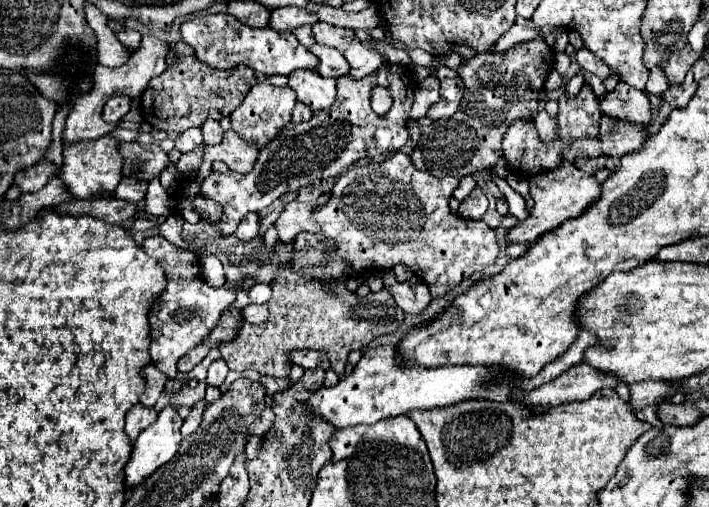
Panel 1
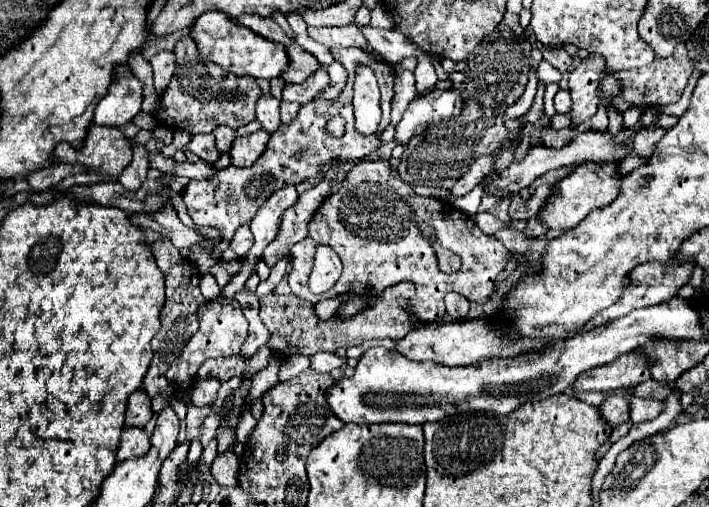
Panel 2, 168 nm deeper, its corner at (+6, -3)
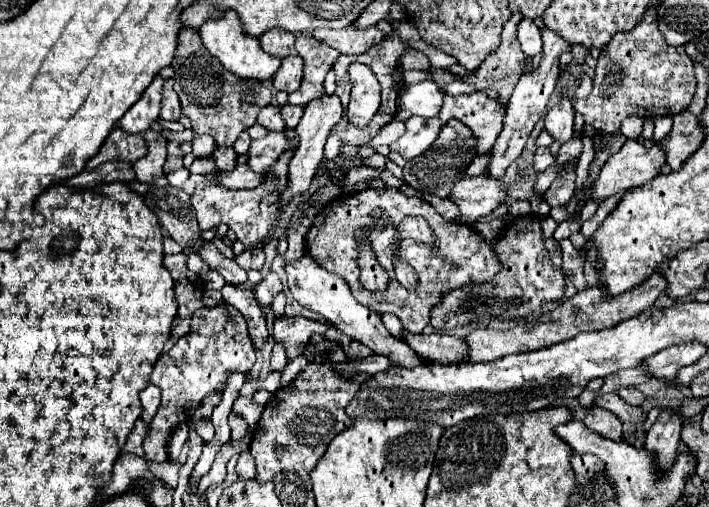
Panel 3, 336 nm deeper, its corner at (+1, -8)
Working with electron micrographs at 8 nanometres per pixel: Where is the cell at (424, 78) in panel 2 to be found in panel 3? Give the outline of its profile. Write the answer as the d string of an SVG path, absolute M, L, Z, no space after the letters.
M423 80L423 82L417 82L417 84L409 84L399 96L397 118L407 120L415 114L431 118L439 112L443 96L445 94L439 90L439 84L433 82L433 80Z

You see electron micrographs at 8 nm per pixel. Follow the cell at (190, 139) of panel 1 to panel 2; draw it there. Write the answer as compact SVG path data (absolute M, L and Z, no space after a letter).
M194 135L192 141L182 151L192 151L208 163L216 163L220 159L220 151L214 143L214 135Z

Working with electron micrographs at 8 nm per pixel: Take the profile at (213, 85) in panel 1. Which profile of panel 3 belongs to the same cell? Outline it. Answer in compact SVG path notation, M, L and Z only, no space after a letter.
M183 28L179 32L179 46L171 66L175 70L175 92L179 94L183 114L193 124L193 132L213 136L217 146L233 146L239 132L257 124L257 114L271 102L271 92L263 82L237 78L225 70L207 52L197 30Z

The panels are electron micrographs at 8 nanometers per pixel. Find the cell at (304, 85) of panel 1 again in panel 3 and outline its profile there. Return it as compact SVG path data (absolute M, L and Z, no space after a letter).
M299 34L295 48L299 56L303 56L305 60L305 74L299 90L289 94L289 102L305 106L325 92L323 88L325 74L337 60L339 52L335 52L333 48L327 48L325 44L319 44L311 34Z

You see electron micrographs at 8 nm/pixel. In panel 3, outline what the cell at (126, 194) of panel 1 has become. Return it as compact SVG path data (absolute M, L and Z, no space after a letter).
M147 130L143 134L147 140L147 154L133 164L135 180L137 182L153 182L155 178L163 176L163 164L167 156L167 140L157 130Z

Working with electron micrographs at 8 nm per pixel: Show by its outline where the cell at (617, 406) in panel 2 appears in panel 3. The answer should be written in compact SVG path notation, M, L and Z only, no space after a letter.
M599 406L589 408L583 422L587 424L587 428L595 430L597 434L601 434L605 438L611 438L617 442L623 438L623 422L613 412L609 412L605 408L599 408Z

